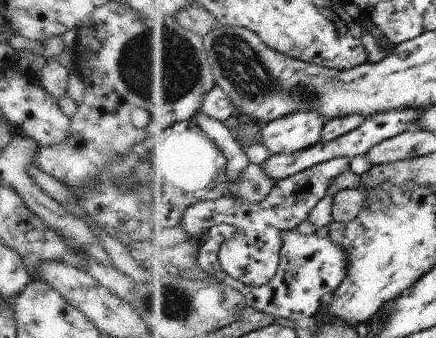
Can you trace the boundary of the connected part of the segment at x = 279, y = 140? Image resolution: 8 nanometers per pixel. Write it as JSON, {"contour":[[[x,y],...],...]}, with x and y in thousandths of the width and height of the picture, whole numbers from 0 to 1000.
{"contour":[[[725,325],[665,337],[610,370],[603,423],[624,456],[683,456],[743,420],[750,364]]]}

